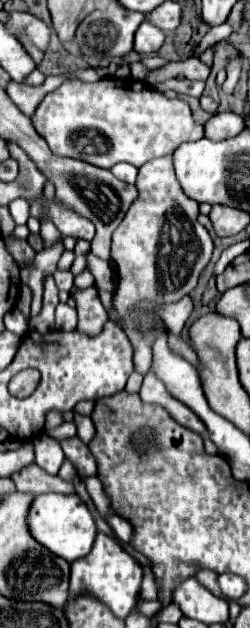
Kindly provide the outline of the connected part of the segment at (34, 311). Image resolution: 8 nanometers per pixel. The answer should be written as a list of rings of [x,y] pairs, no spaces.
[[[58,242],[52,248],[46,248],[46,250],[38,252],[36,258],[28,266],[20,268],[20,282],[26,284],[26,286],[30,286],[32,294],[34,294],[30,308],[31,317],[40,314],[44,280],[56,272],[56,264],[58,264],[60,256],[62,256],[62,242]]]

